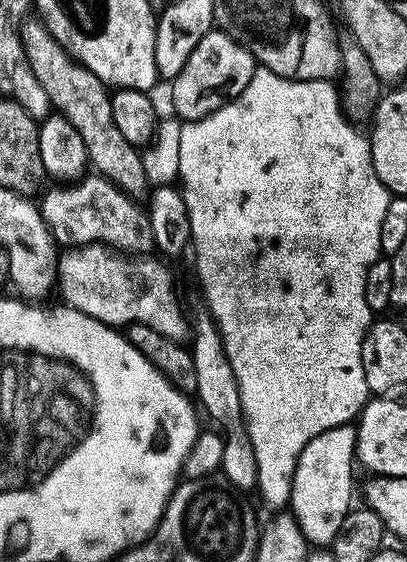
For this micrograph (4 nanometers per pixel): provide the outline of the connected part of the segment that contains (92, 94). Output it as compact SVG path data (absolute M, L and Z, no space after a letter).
M29 18L25 21L22 38L25 58L29 58L29 66L33 66L37 82L41 82L45 94L49 94L52 109L73 122L77 134L81 134L85 141L87 159L93 165L94 171L113 182L132 200L142 201L142 196L144 195L144 199L149 192L145 166L142 165L143 157L140 149L128 142L121 130L117 130L117 122L113 122L111 92L107 85L101 82L101 78L97 78L97 74L78 64L38 19Z

